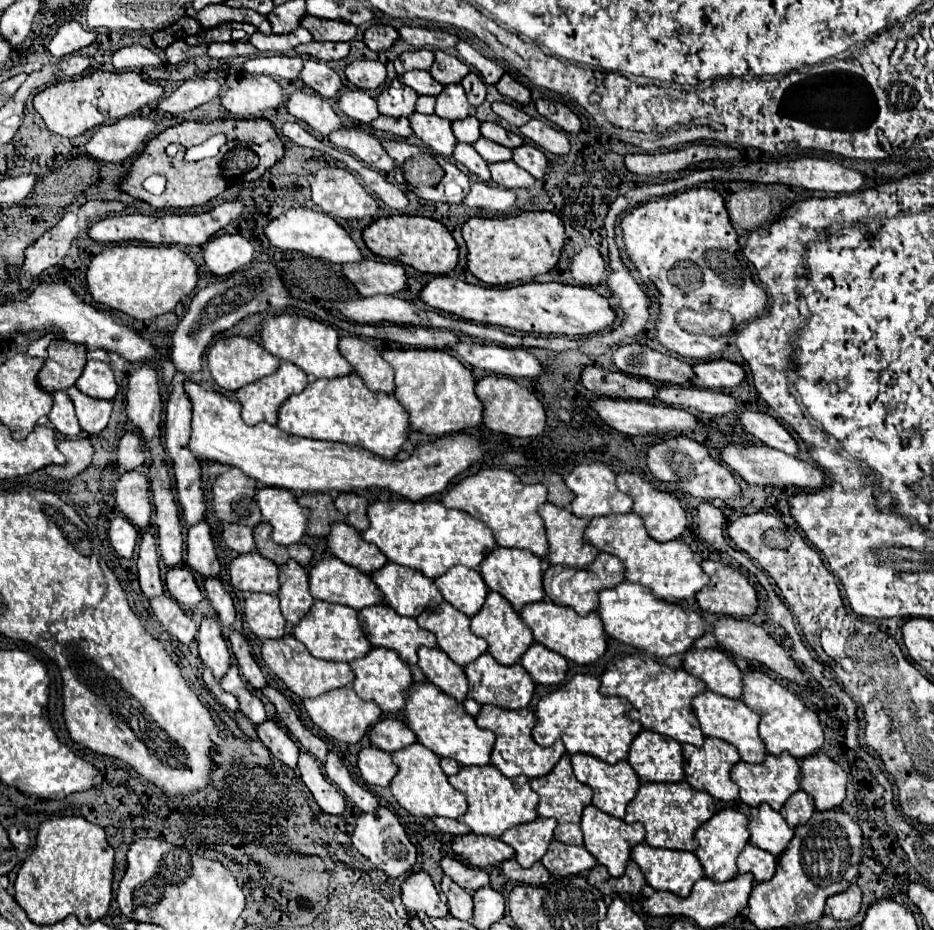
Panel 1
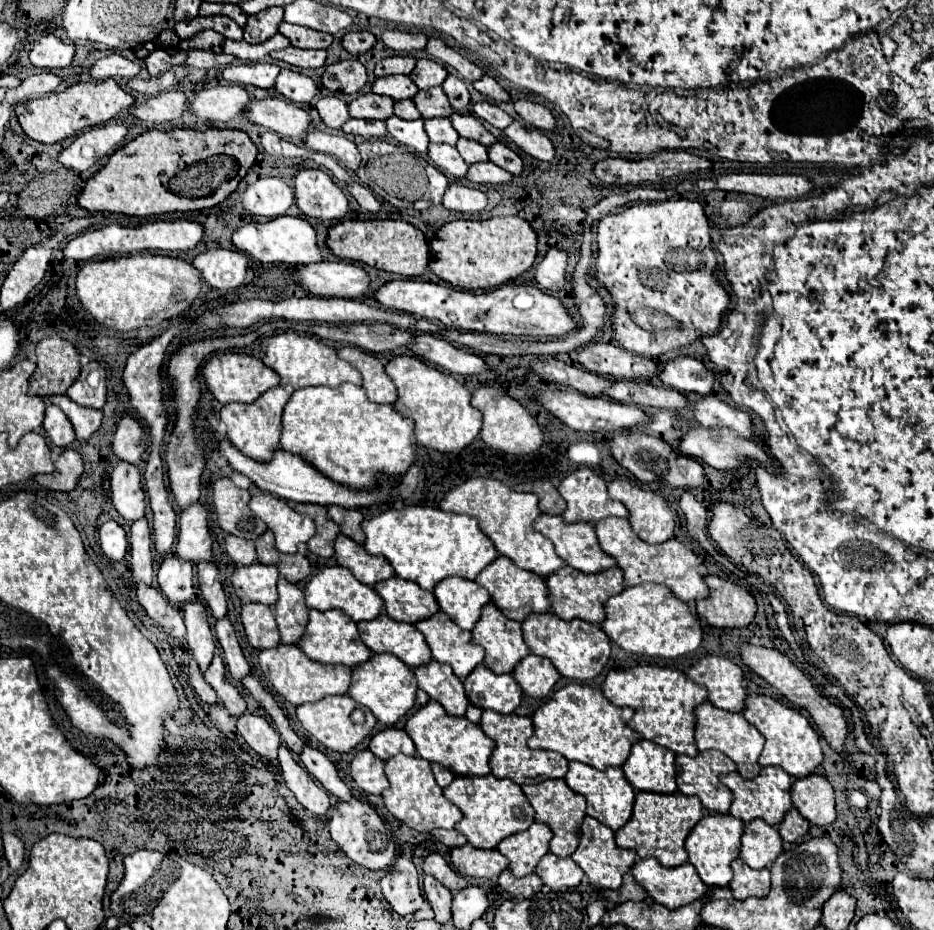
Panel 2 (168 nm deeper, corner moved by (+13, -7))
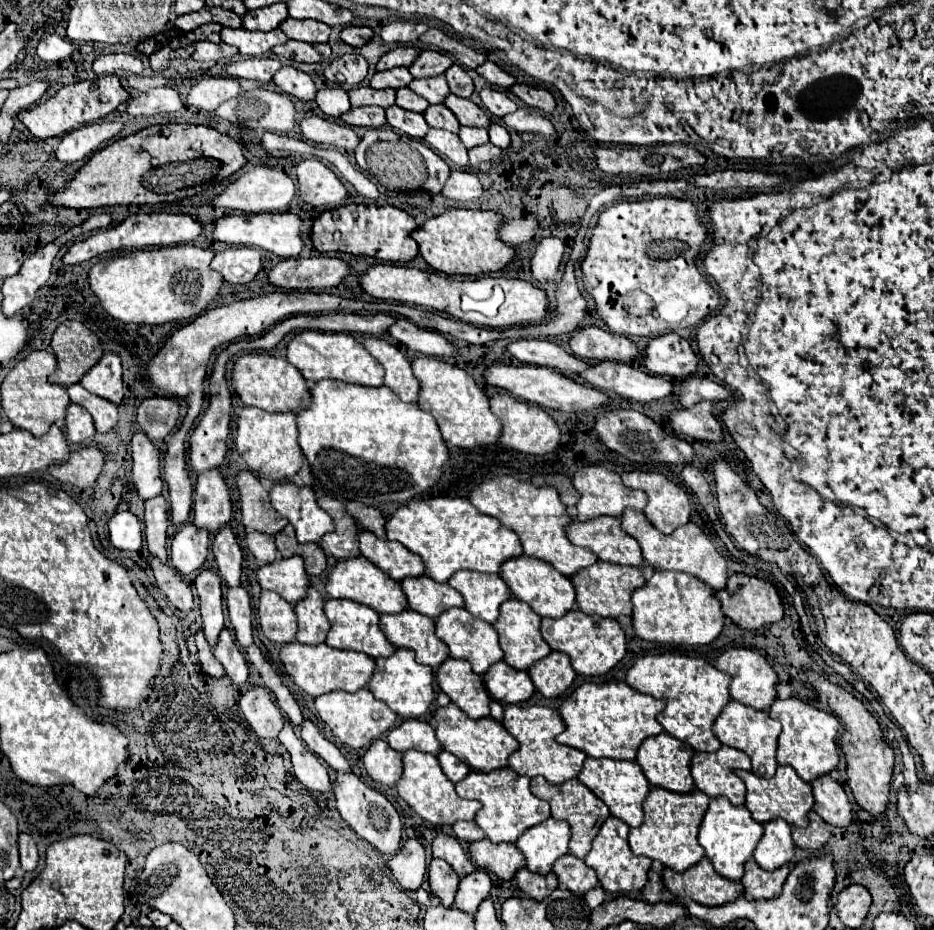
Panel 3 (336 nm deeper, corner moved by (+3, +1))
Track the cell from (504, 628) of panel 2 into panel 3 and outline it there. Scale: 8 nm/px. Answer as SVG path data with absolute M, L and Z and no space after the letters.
M510 598L502 604L500 608L500 618L494 624L494 630L498 632L500 638L500 646L504 650L504 660L516 668L516 670L528 670L534 662L538 662L540 658L544 658L550 650L550 646L544 642L542 634L540 634L540 616L536 612L532 612L532 608L516 598Z

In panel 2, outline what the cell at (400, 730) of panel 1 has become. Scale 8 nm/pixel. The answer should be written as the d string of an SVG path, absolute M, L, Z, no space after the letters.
M386 728L386 730L380 730L378 734L374 734L368 750L374 756L378 756L380 760L388 760L396 754L416 756L416 748L414 748L410 736L406 736L404 730L398 730L398 728Z

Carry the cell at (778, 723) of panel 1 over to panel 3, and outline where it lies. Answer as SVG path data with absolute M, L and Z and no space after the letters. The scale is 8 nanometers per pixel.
M778 698L768 710L768 714L780 720L784 728L778 740L778 764L792 766L804 782L812 782L818 776L830 774L832 770L838 768L842 724L834 714L818 710L798 698L788 698L788 700Z

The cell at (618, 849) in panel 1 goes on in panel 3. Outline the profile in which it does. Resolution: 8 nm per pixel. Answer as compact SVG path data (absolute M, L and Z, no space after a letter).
M610 816L604 826L600 828L598 836L592 842L592 850L586 856L586 866L590 866L592 870L596 870L598 880L602 884L602 888L606 892L638 892L644 888L646 880L648 880L648 870L652 866L650 858L644 856L636 856L630 846L628 846L628 824L622 822L620 818Z

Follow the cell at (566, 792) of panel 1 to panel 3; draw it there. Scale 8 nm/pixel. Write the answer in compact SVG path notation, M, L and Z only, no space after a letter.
M536 776L532 778L532 794L546 800L552 808L552 818L562 818L570 824L570 830L572 830L572 840L570 840L570 854L574 854L576 858L584 858L588 852L590 852L590 846L592 846L592 840L596 838L600 826L604 824L604 820L610 816L610 810L608 806L596 796L592 794L592 790L588 790L582 782L578 782L576 778L574 780L568 780L560 786L554 786L550 782L546 782L542 776Z

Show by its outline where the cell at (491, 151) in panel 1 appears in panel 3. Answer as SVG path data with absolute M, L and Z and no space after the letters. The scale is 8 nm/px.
M462 126L458 136L460 136L460 140L464 142L466 148L474 148L474 146L480 146L480 144L488 142L486 128L468 128L468 126Z

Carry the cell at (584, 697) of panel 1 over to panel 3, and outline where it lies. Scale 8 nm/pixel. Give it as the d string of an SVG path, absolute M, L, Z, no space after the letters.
M586 682L574 690L572 696L560 706L560 714L566 722L566 732L562 732L556 740L560 744L584 750L592 758L636 760L640 744L648 736L656 736L664 730L656 720L662 710L664 700L656 700L648 694L632 690L626 682Z

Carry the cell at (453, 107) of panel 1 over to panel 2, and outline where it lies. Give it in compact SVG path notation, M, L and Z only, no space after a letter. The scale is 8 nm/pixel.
M442 88L420 90L414 96L414 104L416 104L416 108L418 108L418 112L422 114L424 120L430 120L430 118L450 118L452 112L454 112Z

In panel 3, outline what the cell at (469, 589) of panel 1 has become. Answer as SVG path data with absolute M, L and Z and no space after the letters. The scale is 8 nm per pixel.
M460 570L448 580L448 584L462 594L468 612L490 624L498 620L500 604L512 598L510 588L498 574L476 574L472 570Z

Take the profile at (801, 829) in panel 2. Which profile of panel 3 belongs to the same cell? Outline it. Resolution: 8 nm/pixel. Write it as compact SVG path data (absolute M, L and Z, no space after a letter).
M810 812L810 826L808 828L792 828L794 844L802 850L820 850L832 836L832 828L816 814Z

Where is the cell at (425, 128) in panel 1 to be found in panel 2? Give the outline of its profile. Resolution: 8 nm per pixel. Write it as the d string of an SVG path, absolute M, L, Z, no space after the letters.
M392 116L390 120L386 120L386 126L388 126L388 134L394 136L400 144L410 146L412 150L416 150L420 154L428 152L430 138L424 130L424 120L408 122L408 120L402 120L398 116Z

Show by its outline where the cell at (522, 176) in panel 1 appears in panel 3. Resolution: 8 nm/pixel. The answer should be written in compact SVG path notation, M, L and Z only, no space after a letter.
M484 144L484 146L474 146L468 150L468 158L470 158L470 164L478 164L478 162L488 162L492 158L498 158L502 154L500 148L496 148L494 144Z

